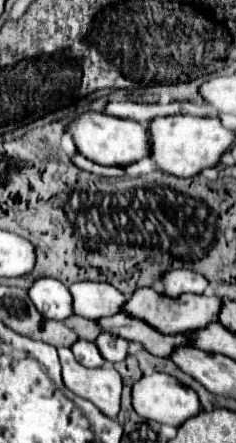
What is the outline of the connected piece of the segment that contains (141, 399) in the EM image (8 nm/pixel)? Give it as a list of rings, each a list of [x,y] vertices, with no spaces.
[[[152,373],[152,375],[146,375],[140,381],[136,381],[132,387],[132,407],[144,419],[158,421],[158,423],[172,425],[172,427],[180,427],[180,423],[198,415],[198,411],[200,411],[198,395],[190,387],[178,383],[172,375],[166,375],[166,373]]]

